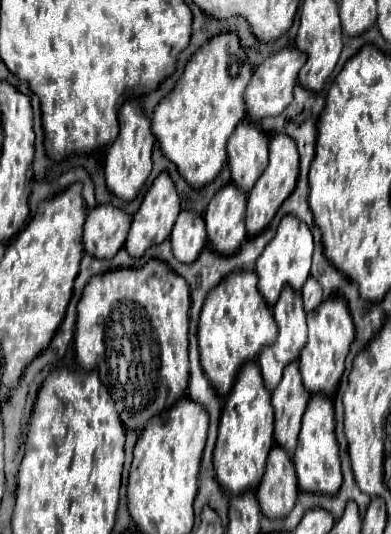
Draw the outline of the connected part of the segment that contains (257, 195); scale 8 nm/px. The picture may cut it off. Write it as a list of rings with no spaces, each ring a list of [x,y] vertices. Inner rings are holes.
[[[273,135],[269,143],[269,165],[259,177],[259,181],[255,183],[255,187],[251,189],[249,201],[247,201],[245,226],[249,237],[259,235],[271,223],[281,203],[293,193],[297,173],[299,173],[299,153],[297,153],[295,141],[287,135]]]

